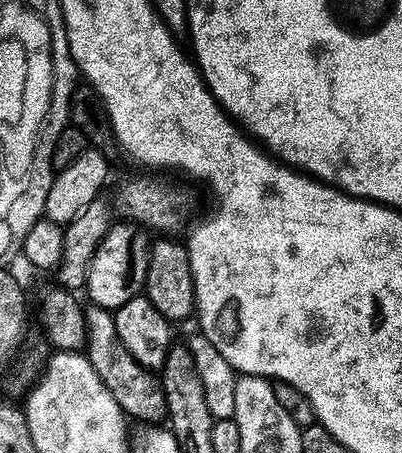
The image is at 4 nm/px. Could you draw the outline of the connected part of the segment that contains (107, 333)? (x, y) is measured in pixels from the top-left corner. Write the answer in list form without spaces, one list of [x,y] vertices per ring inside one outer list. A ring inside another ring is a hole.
[[[91,304],[86,309],[86,326],[88,327],[86,343],[92,367],[96,369],[96,374],[100,375],[100,379],[103,380],[108,391],[112,393],[126,417],[130,419],[135,417],[138,421],[150,421],[146,423],[161,422],[158,420],[163,420],[167,416],[162,382],[151,370],[145,369],[130,354],[128,347],[124,347],[124,343],[116,331],[113,312],[102,309],[96,304]]]

